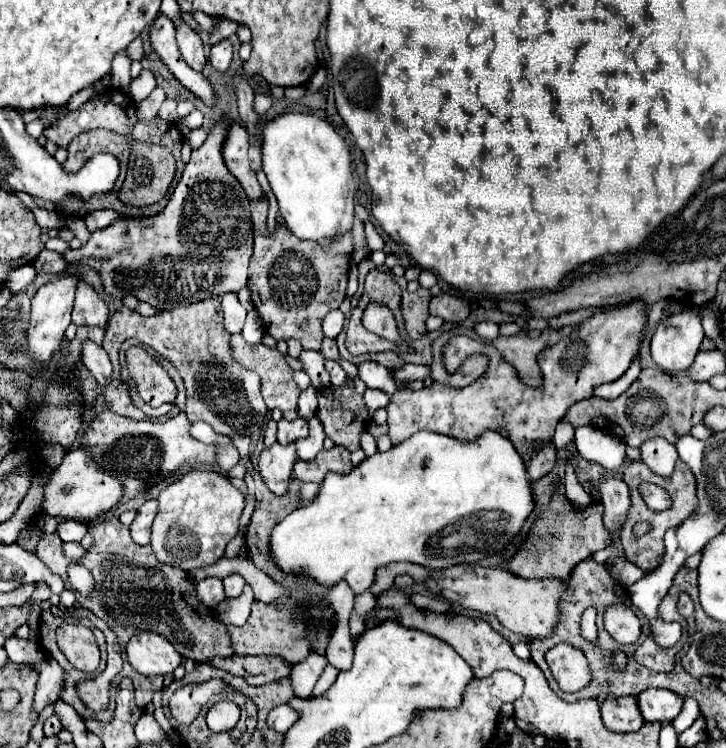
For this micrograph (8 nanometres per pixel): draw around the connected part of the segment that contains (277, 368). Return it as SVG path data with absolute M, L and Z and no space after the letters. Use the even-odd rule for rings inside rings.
M234 334L232 340L230 340L230 346L232 346L232 358L246 370L252 370L260 376L262 380L262 398L266 402L266 406L270 410L274 408L280 408L284 418L286 420L296 420L298 418L298 412L296 412L296 404L298 404L298 396L300 396L300 390L292 378L292 368L288 366L284 354L280 354L276 348L268 348L264 344L246 344L244 338L240 334Z

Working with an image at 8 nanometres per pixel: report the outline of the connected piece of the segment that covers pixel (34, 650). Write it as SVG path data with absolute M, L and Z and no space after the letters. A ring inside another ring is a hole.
M12 636L6 644L4 644L6 652L8 652L8 660L16 662L16 664L38 664L44 656L42 648L36 642L30 642L26 638L16 638Z

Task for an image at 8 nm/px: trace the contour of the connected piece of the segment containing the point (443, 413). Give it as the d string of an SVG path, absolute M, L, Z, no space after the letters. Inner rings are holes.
M632 300L610 310L596 310L588 320L578 324L570 336L538 354L538 366L544 374L542 388L520 384L516 372L508 364L498 362L498 352L492 344L468 336L454 336L442 350L444 368L454 374L466 358L484 354L488 358L488 370L466 388L452 388L438 382L424 386L418 392L398 388L388 404L390 440L392 444L400 444L418 430L448 434L458 440L474 440L484 428L492 428L502 436L508 436L526 460L534 440L552 440L556 424L566 416L572 404L592 398L598 384L614 382L628 370L640 352L646 322L648 306L644 300Z

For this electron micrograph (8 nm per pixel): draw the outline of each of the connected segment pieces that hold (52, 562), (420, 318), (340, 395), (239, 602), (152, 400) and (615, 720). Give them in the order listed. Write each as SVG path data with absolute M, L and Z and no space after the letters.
M44 534L42 542L40 542L38 550L36 550L36 556L38 556L54 574L58 574L58 576L62 578L62 582L66 582L66 586L68 586L70 580L68 580L66 570L68 570L68 564L70 564L72 560L70 560L70 558L64 558L58 534Z
M394 277L395 281L402 288L402 296L404 296L404 322L406 322L406 330L410 334L412 340L420 338L422 334L426 334L424 322L428 318L428 302L430 302L430 292L424 288L418 288L418 292L410 294L406 290L406 280L402 277Z
M346 382L342 388L326 388L318 392L318 412L324 432L334 444L344 446L346 450L356 450L360 444L360 432L366 428L368 410L362 402L362 396Z
M246 584L244 592L238 598L226 598L222 604L218 604L214 610L214 616L220 618L220 622L224 624L240 626L248 620L252 602L254 602L254 594L252 594L252 588Z
M132 346L126 352L126 368L134 392L152 408L172 404L176 400L176 386L164 368L150 358L142 348Z
M608 696L600 710L604 726L612 732L636 732L644 724L636 696Z

